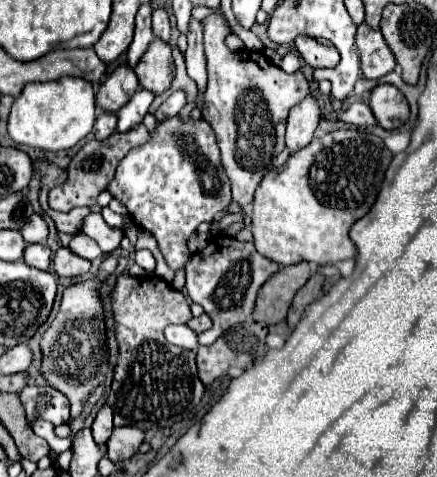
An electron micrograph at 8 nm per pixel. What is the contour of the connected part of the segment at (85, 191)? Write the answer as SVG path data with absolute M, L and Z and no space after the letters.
M140 124L140 126L132 128L126 134L116 132L110 138L106 138L104 142L98 142L98 140L86 142L78 150L78 154L74 156L74 162L68 166L68 180L66 180L66 184L50 190L50 194L48 194L50 208L52 210L60 210L60 212L68 212L68 210L72 210L76 206L90 206L90 208L96 206L98 194L104 192L108 188L108 184L114 180L114 172L116 172L118 162L130 152L130 148L142 146L146 140L150 140L150 132L146 130L144 124Z

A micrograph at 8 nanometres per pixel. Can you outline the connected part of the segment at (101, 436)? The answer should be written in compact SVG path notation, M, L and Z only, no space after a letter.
M108 406L100 408L100 412L96 414L96 420L92 424L92 434L94 434L94 440L98 444L106 444L110 434L114 430L114 424L112 424L112 410Z

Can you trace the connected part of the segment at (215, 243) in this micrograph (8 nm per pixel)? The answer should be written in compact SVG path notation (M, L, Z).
M216 238L186 264L186 290L192 302L204 306L212 318L212 330L198 334L198 344L214 344L228 328L246 322L254 312L254 302L262 284L280 270L280 264L264 258L254 244L234 238Z

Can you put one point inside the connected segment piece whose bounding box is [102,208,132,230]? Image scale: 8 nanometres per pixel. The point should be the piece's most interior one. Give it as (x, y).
(112, 218)

